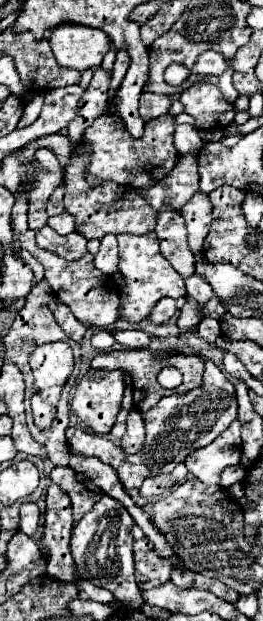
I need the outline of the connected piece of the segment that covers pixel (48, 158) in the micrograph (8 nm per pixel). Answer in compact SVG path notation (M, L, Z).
M47 148L37 150L35 162L25 164L23 168L29 176L21 184L21 190L29 200L29 228L37 232L47 224L49 216L45 212L45 204L53 190L59 186L59 182L63 182L63 172L55 154Z

